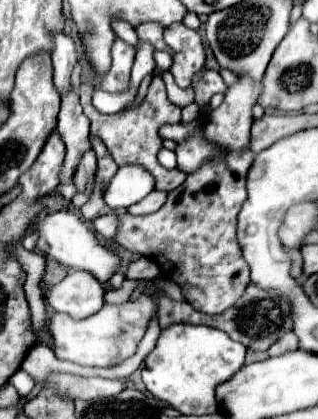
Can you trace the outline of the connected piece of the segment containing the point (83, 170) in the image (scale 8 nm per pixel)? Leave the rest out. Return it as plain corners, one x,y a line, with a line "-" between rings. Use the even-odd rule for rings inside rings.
86,152
80,158
80,164
76,168
76,176
72,178
72,184
76,186
76,194
70,200
72,210
78,210
80,206
86,204
90,192
92,192
92,182
94,182
94,172
96,172
96,156
94,152

